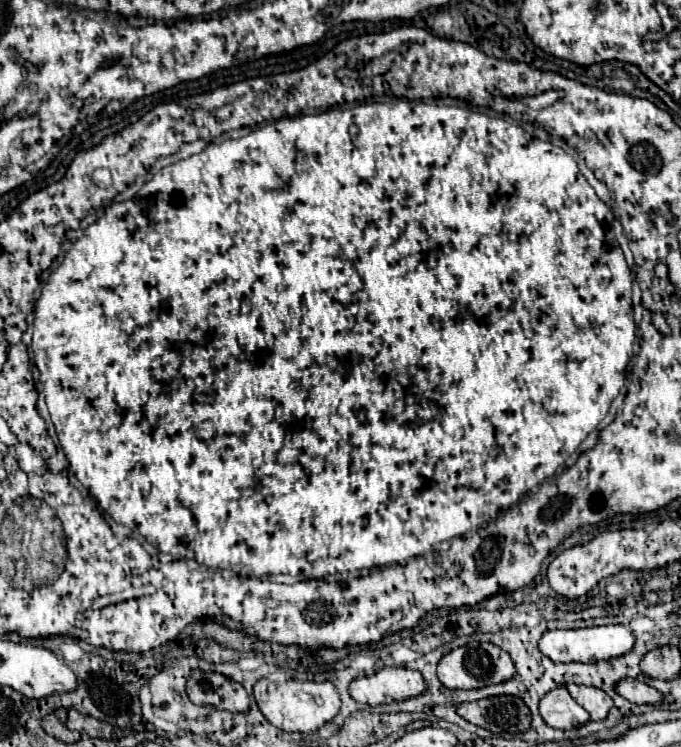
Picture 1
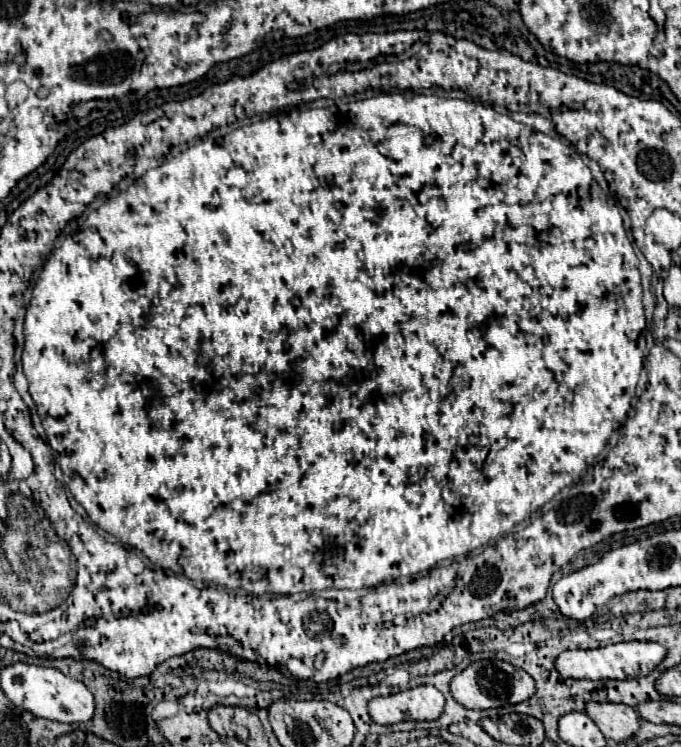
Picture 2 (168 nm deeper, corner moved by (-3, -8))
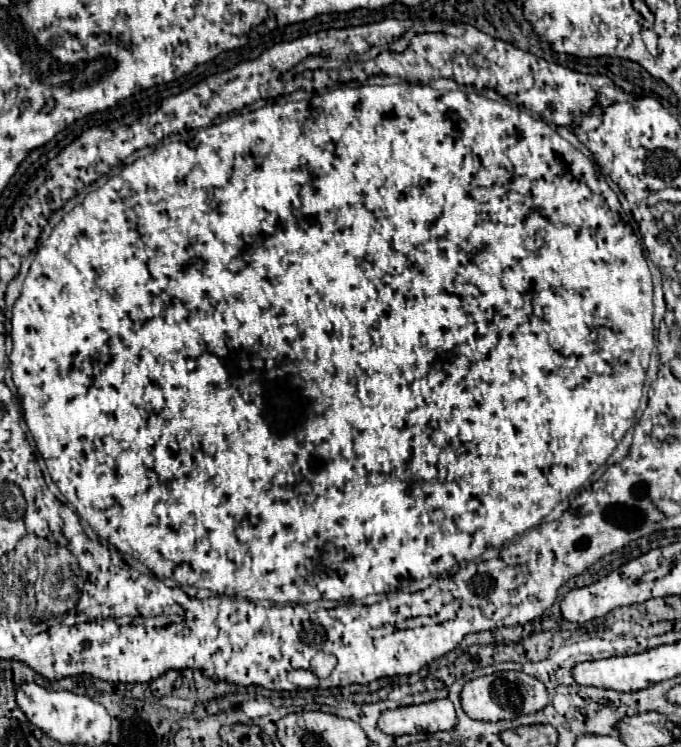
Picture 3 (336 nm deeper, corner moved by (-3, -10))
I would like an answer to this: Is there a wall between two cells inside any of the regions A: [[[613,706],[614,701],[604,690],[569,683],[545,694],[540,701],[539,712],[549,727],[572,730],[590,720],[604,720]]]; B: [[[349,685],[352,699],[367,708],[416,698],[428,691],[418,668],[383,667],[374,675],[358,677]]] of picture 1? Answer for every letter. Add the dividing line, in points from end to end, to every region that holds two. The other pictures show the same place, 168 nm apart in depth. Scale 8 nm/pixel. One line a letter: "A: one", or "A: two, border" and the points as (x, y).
A: two, border (565, 686), (569, 695), (591, 719)
B: one

